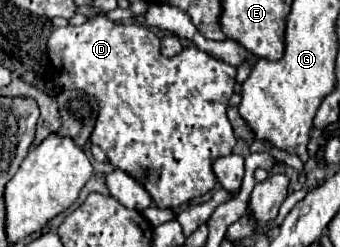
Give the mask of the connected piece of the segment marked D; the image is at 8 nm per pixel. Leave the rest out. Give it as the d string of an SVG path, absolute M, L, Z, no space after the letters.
M97 16L93 22L81 26L55 28L47 48L49 58L57 68L57 86L79 88L99 102L99 118L91 142L107 154L115 168L121 168L139 180L151 194L155 206L177 210L175 206L203 196L215 186L213 162L219 156L231 154L237 142L225 112L229 98L233 96L235 66L217 60L195 46L187 46L177 56L165 58L159 52L159 38L151 28L141 24L117 24L105 16Z

